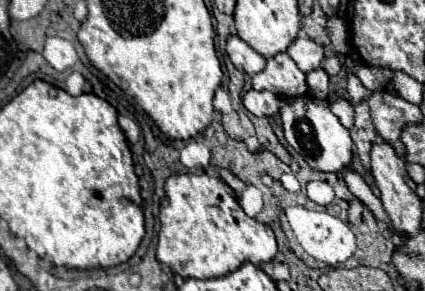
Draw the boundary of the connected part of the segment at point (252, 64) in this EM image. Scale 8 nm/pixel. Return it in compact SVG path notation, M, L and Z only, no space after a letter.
M229 36L227 54L229 54L231 62L235 64L235 68L249 74L249 76L265 70L267 60L261 54L257 54L249 44L245 44L239 36Z

